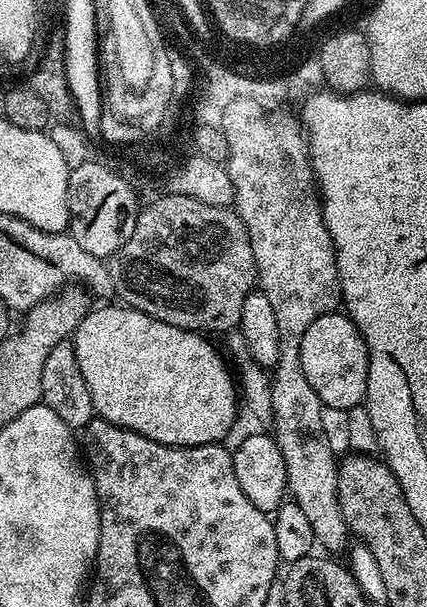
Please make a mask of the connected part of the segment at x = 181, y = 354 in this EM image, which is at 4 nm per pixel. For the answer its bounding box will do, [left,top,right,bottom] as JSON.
[71,304,239,446]

